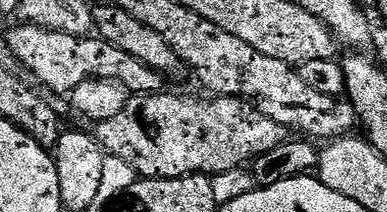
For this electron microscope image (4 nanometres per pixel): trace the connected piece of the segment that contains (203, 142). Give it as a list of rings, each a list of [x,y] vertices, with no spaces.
[[[168,90],[153,92],[150,95],[131,95],[129,102],[120,110],[120,114],[112,114],[112,118],[97,121],[96,128],[98,128],[98,132],[96,131],[96,139],[102,145],[103,152],[128,162],[128,166],[132,166],[135,174],[142,178],[157,178],[159,176],[178,178],[195,174],[213,177],[220,172],[227,172],[233,168],[249,165],[254,157],[262,156],[268,150],[286,143],[288,139],[287,129],[283,128],[281,124],[277,124],[272,118],[268,118],[263,112],[259,112],[257,107],[251,104],[249,100],[240,100],[236,96],[214,96],[206,99],[210,100],[193,100],[190,96],[173,96]]]

